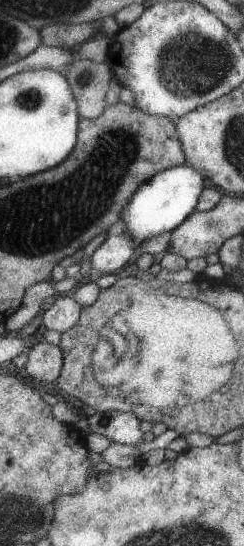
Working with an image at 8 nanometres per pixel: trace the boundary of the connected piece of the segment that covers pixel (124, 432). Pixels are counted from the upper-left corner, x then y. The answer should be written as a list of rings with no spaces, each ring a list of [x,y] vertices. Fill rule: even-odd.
[[[105,410],[90,417],[90,429],[113,443],[139,446],[143,442],[143,420],[133,412]]]

